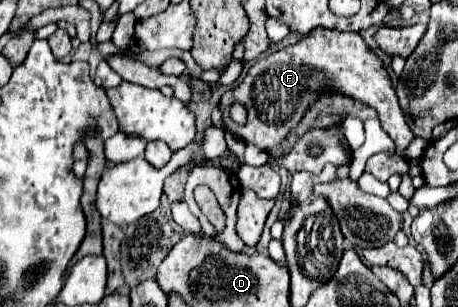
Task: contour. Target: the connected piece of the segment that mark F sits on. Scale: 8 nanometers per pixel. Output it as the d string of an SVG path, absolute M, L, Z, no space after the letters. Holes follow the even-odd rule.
M319 28L313 30L313 34L307 34L301 42L259 58L249 68L245 80L221 96L219 106L223 112L223 122L233 134L251 144L257 144L263 150L269 150L277 146L291 128L297 126L309 104L315 102L319 98L319 92L325 88L337 88L339 92L345 92L347 96L375 108L381 126L395 142L397 152L407 150L413 140L413 132L405 122L405 114L397 102L389 74L357 32ZM235 102L245 104L247 108L247 122L243 126L239 126L229 116L229 106Z

